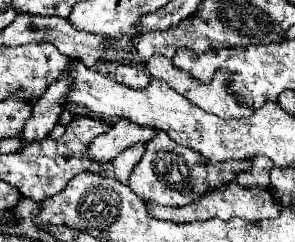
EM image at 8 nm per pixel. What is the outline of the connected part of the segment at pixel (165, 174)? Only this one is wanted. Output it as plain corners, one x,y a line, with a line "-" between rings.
159,130
145,144
145,154
129,178
129,188
145,202
153,202
161,206
185,206
189,204
189,200
199,198
207,190
221,186
223,182
235,180
235,176
247,168
249,162
219,162
219,164
205,162
201,154
173,142
165,132

